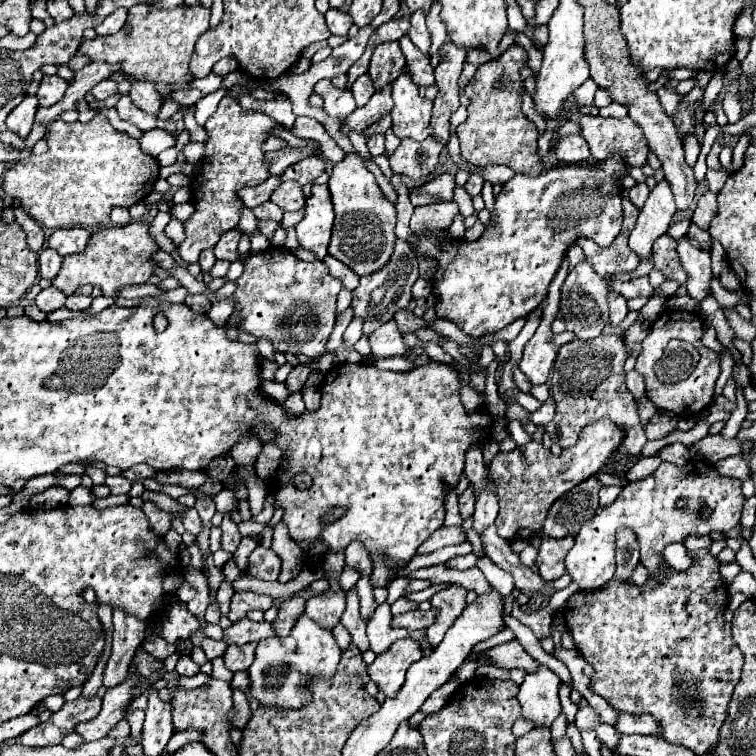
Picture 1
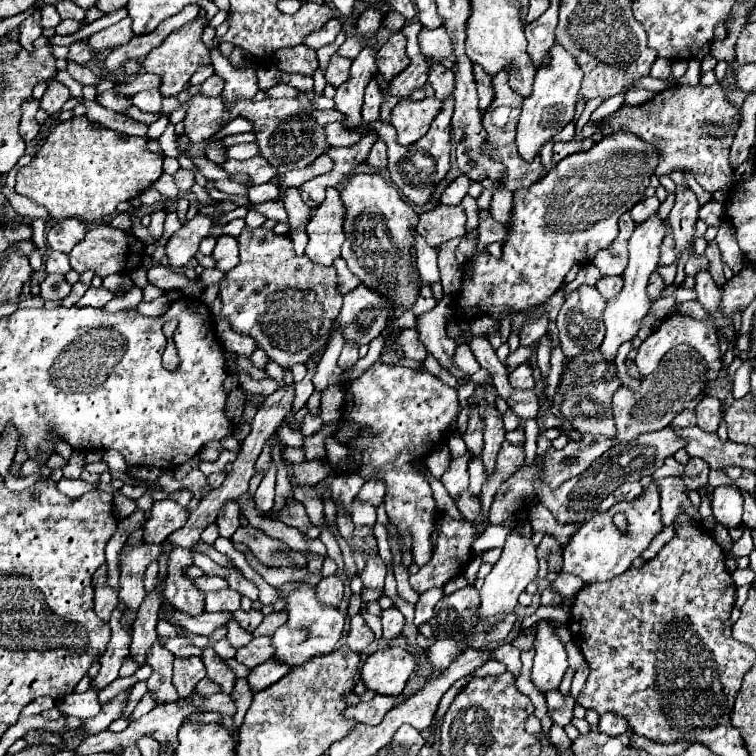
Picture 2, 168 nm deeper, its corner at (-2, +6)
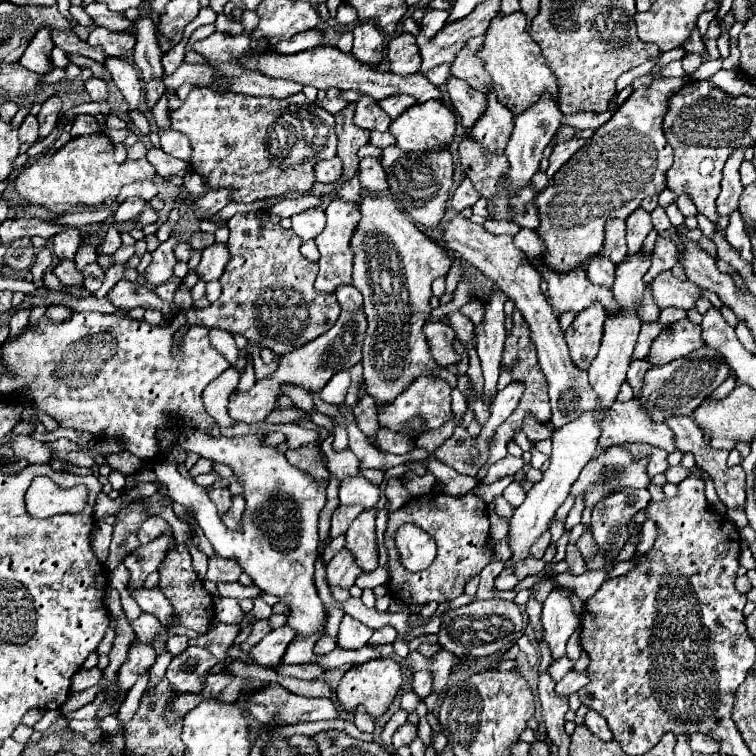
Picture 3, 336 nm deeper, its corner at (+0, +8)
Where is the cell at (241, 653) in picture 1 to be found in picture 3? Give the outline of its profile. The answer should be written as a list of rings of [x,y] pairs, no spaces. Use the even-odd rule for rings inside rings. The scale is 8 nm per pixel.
[[[282,626],[282,628],[276,628],[272,632],[268,632],[260,644],[256,644],[256,648],[252,652],[248,652],[256,664],[260,666],[268,666],[268,668],[274,668],[280,664],[288,644],[296,638],[296,632],[290,628],[290,626]]]

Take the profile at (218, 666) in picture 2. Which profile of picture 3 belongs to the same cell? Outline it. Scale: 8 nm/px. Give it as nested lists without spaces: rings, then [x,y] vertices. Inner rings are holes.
[[[218,624],[214,628],[210,628],[208,634],[188,640],[188,644],[202,646],[202,648],[210,650],[218,660],[222,660],[226,656],[226,650],[232,646],[238,632],[240,632],[240,624]]]

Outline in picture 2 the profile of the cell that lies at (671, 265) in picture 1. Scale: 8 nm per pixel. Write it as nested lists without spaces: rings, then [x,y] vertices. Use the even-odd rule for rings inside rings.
[[[666,234],[666,238],[664,238],[664,242],[662,242],[662,246],[660,246],[660,266],[666,266],[666,264],[672,264],[672,262],[676,262],[676,242],[674,242],[674,238],[672,238],[672,234]]]

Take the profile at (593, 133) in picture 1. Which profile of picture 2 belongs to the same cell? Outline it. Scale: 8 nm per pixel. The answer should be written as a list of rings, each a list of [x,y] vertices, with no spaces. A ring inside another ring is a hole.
[[[720,84],[712,86],[672,86],[664,92],[658,92],[652,100],[638,104],[638,106],[622,106],[608,118],[604,118],[598,126],[596,134],[610,136],[616,132],[630,132],[638,134],[644,142],[652,144],[658,154],[658,166],[654,170],[656,176],[660,174],[670,174],[672,168],[676,170],[692,170],[696,174],[696,180],[706,192],[716,192],[716,190],[728,190],[736,182],[734,170],[730,168],[729,156],[734,130],[738,126],[738,108],[734,108],[730,102],[724,98],[724,90]]]

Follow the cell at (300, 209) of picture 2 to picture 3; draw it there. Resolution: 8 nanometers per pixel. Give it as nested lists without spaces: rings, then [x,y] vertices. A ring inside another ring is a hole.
[[[322,208],[308,210],[304,214],[292,216],[292,230],[302,238],[302,240],[312,240],[316,238],[326,226],[326,214]]]

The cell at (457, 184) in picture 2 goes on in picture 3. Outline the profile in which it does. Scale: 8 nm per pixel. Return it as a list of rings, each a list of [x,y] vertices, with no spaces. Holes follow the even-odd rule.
[[[464,178],[462,184],[456,188],[456,194],[452,198],[452,208],[456,212],[462,212],[464,208],[474,206],[478,202],[478,198],[480,198],[480,194],[472,188],[472,182],[468,178]]]

